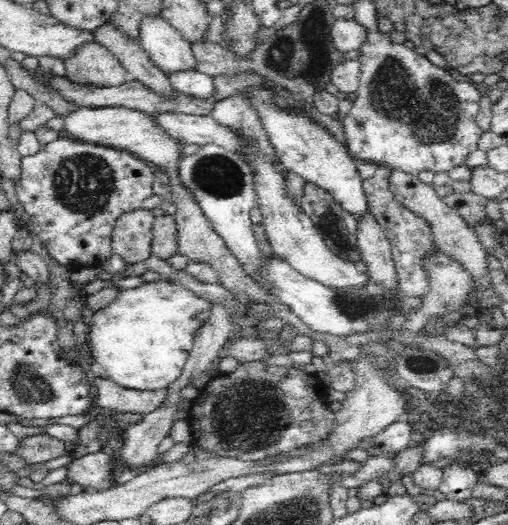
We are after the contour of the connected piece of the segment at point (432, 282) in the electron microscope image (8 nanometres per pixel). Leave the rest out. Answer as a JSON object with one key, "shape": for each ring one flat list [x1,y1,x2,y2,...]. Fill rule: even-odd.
{"shape":[[434,250,423,257,422,267,427,271,429,279,429,291,420,299,419,307,412,313,409,321,406,322,401,331,420,331,428,325,429,319,447,314,450,311,460,309,468,303,468,294,472,292,473,281,470,274,466,273,462,264,447,257,440,250]]}

